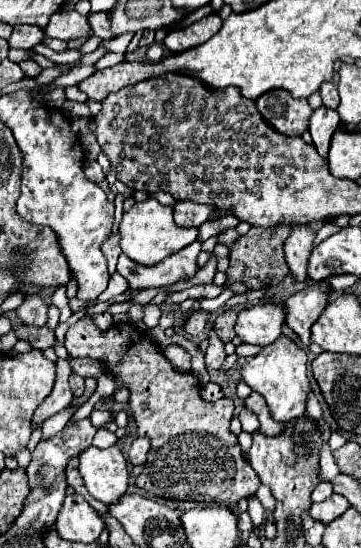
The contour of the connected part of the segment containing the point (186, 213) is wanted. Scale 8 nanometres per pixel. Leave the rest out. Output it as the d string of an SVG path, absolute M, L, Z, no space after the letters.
M177 201L175 207L175 223L181 227L199 227L203 225L215 211L213 205L199 205L189 201Z

